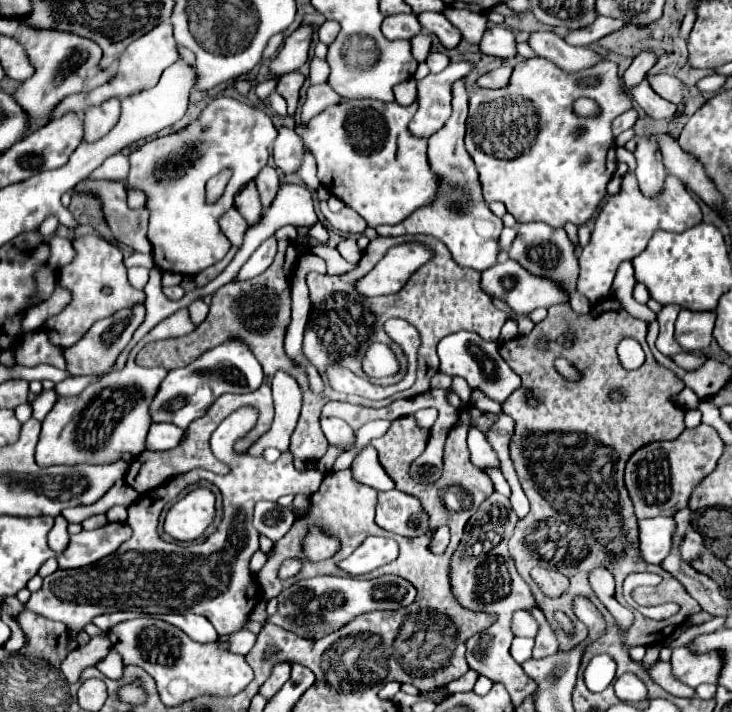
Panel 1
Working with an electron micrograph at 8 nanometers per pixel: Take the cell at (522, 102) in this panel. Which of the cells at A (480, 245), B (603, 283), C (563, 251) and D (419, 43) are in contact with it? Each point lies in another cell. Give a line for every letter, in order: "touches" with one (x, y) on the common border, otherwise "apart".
A: touches (470, 154)
B: touches (598, 207)
C: touches (543, 222)
D: apart

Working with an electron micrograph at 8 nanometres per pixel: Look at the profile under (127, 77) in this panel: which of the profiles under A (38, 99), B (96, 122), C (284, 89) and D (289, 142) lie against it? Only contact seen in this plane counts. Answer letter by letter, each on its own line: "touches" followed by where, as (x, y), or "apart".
A: touches (62, 99)
B: touches (100, 104)
C: apart
D: apart

